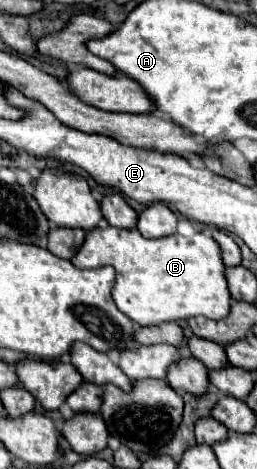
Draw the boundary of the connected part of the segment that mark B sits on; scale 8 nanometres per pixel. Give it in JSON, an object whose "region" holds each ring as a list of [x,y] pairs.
{"region":[[[105,224],[87,232],[79,254],[75,254],[71,262],[81,270],[113,266],[117,270],[113,300],[117,308],[139,326],[177,322],[193,316],[223,320],[227,312],[231,312],[233,298],[227,286],[221,246],[213,236],[203,232],[189,238],[181,234],[143,238],[139,230],[123,230]]]}

